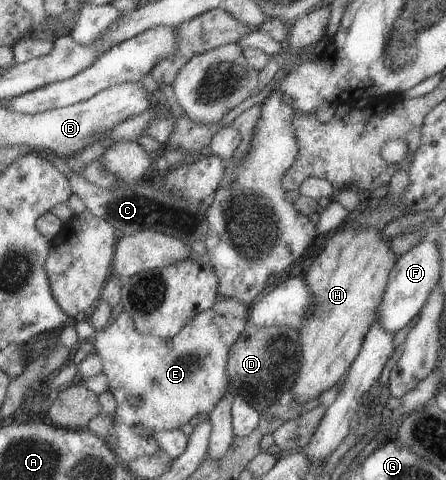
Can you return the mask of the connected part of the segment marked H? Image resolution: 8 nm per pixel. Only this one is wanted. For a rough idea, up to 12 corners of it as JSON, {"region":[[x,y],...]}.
{"region":[[340,228],[308,266],[313,304],[285,400],[346,376],[397,258]]}

